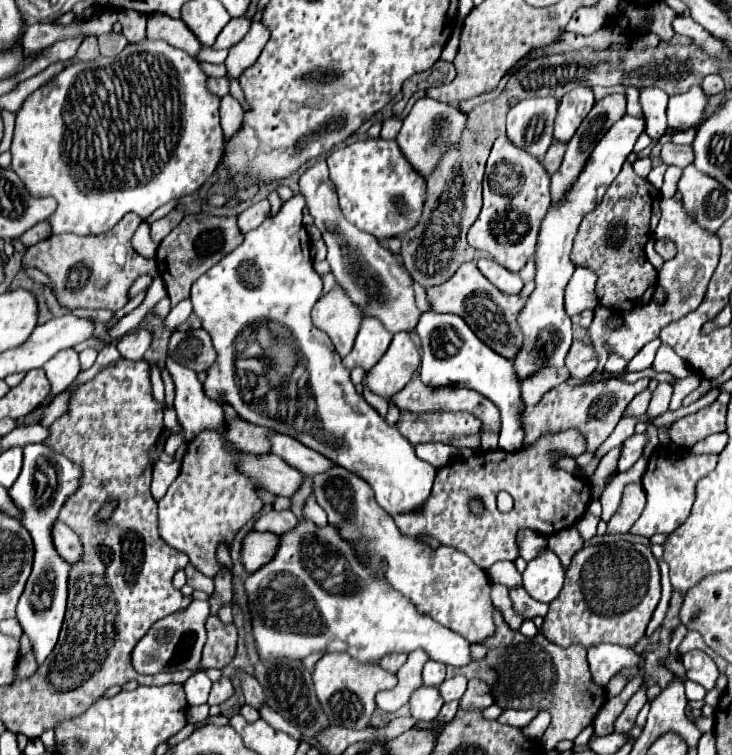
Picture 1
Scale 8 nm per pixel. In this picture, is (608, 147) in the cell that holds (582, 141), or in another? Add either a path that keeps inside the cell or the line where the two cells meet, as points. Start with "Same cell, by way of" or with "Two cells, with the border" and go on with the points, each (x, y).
Two cells, with the border (566, 193), (576, 183), (584, 163), (588, 161), (588, 157), (592, 154), (594, 145), (601, 141), (601, 138), (615, 122), (618, 122), (626, 115)

